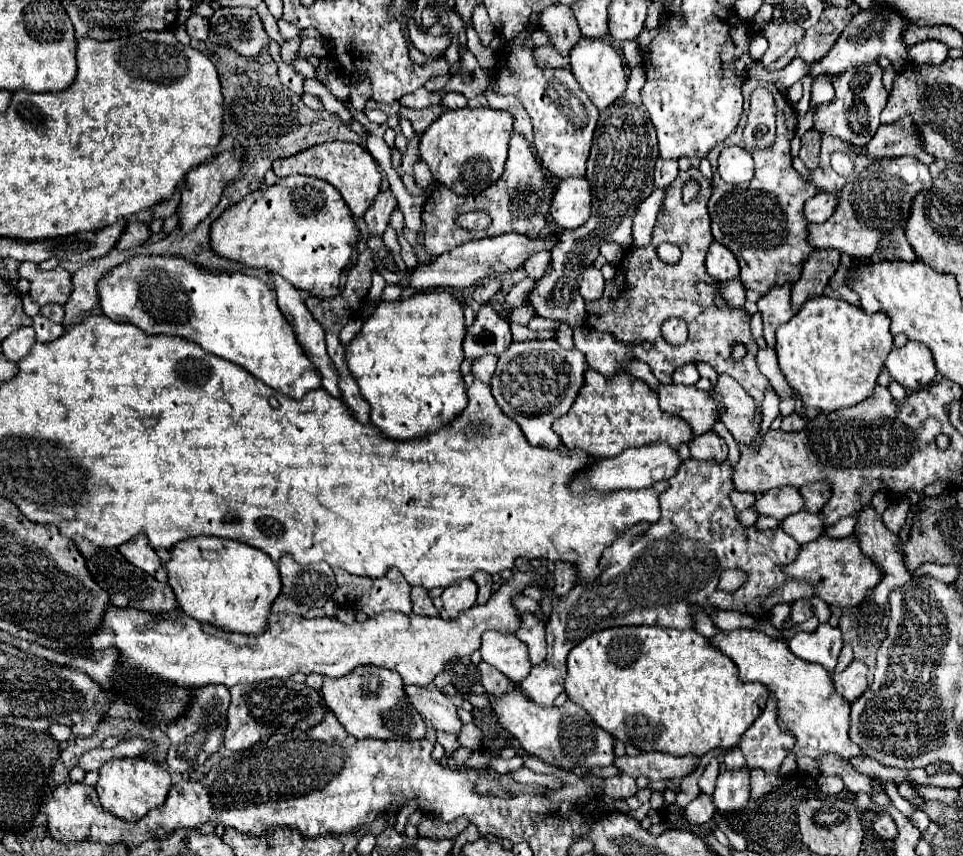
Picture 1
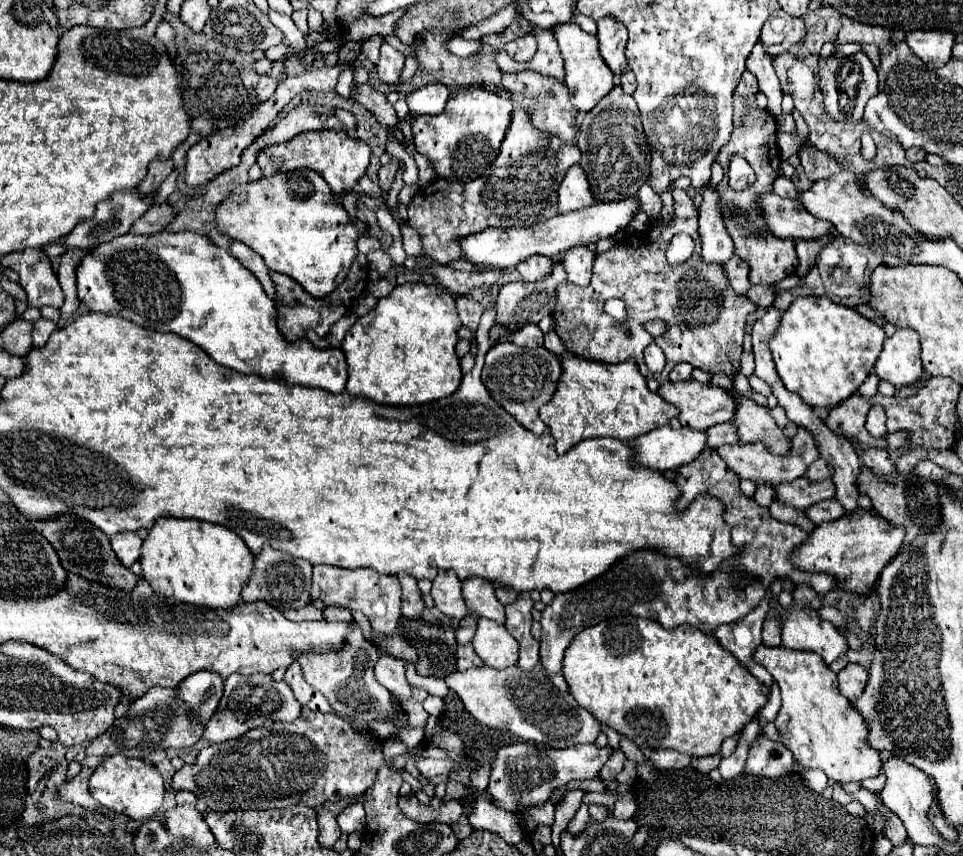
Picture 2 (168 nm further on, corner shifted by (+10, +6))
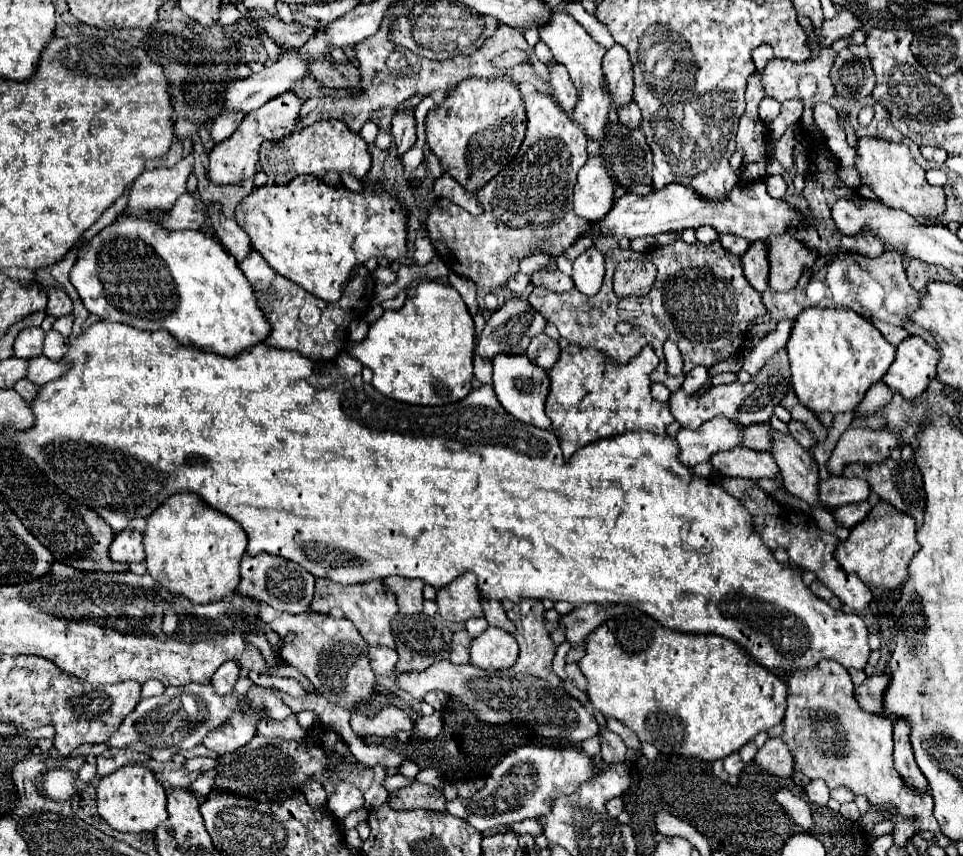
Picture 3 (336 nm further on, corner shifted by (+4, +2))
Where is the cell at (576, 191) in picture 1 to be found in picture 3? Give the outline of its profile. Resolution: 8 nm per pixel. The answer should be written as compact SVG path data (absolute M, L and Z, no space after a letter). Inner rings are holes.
M590 157L578 171L574 187L574 213L588 221L598 221L614 203L614 181L600 157Z

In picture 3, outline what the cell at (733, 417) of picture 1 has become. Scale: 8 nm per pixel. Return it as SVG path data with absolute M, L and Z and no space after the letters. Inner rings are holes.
M776 431L772 433L772 445L770 453L776 461L776 465L782 471L782 485L792 495L800 497L808 505L820 505L818 503L818 465L812 455L806 451L794 437L788 433Z

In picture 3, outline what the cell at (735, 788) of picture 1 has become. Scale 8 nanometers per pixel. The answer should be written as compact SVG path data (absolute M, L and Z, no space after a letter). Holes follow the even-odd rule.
M732 753L732 755L728 755L728 757L724 759L724 769L726 769L728 775L738 775L738 773L744 769L744 763L740 761L738 753Z

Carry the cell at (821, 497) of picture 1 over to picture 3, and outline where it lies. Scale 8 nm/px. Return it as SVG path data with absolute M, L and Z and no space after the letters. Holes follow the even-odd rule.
M850 427L838 439L826 463L826 469L830 475L842 475L846 465L880 463L888 459L896 447L898 447L896 437L890 435L886 429L872 431L862 427Z

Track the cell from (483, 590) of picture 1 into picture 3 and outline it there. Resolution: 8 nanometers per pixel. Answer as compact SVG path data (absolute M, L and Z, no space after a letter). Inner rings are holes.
M480 599L480 601L482 601L482 609L484 609L484 619L488 621L488 625L508 629L510 633L514 633L514 625L506 617L506 611L500 601L492 601L492 599Z

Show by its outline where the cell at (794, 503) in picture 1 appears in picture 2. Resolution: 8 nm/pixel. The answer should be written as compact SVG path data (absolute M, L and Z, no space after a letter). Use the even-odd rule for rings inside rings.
M800 477L792 483L780 483L776 487L778 499L796 507L796 509L808 509L818 501L824 499L832 499L836 485L832 479L824 479L824 481L808 481L806 477Z

